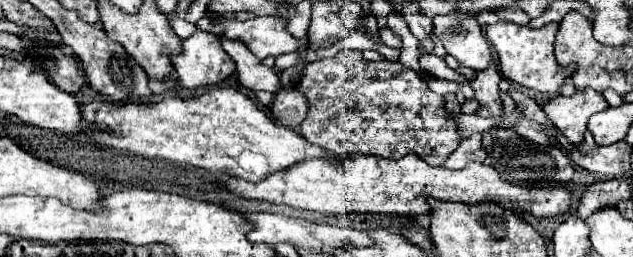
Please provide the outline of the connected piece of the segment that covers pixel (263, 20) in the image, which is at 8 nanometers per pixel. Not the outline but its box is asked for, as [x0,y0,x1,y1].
[196,17,308,59]

